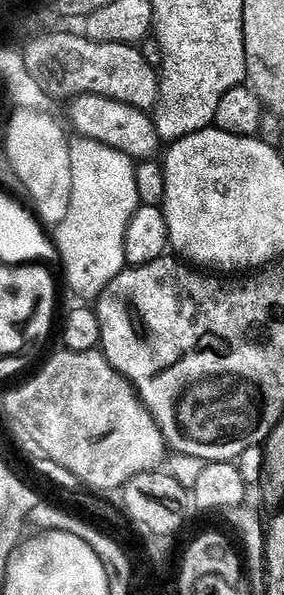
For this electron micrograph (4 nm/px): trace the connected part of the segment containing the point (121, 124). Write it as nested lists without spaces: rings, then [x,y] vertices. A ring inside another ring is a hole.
[[[74,95],[68,103],[70,104],[67,124],[72,131],[74,128],[77,136],[103,142],[103,146],[111,146],[127,154],[135,162],[152,161],[157,156],[157,147],[162,147],[163,141],[155,130],[150,113],[135,110],[135,106],[127,106],[123,102],[115,102],[102,96]]]

